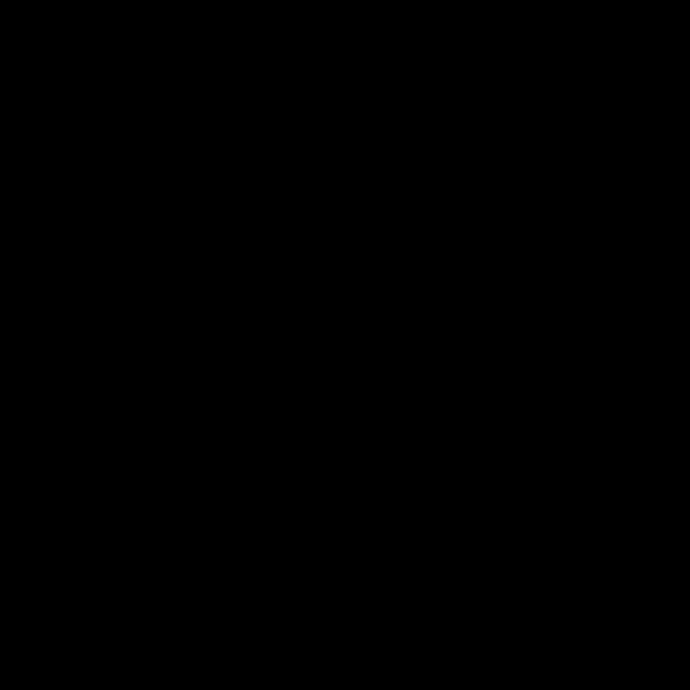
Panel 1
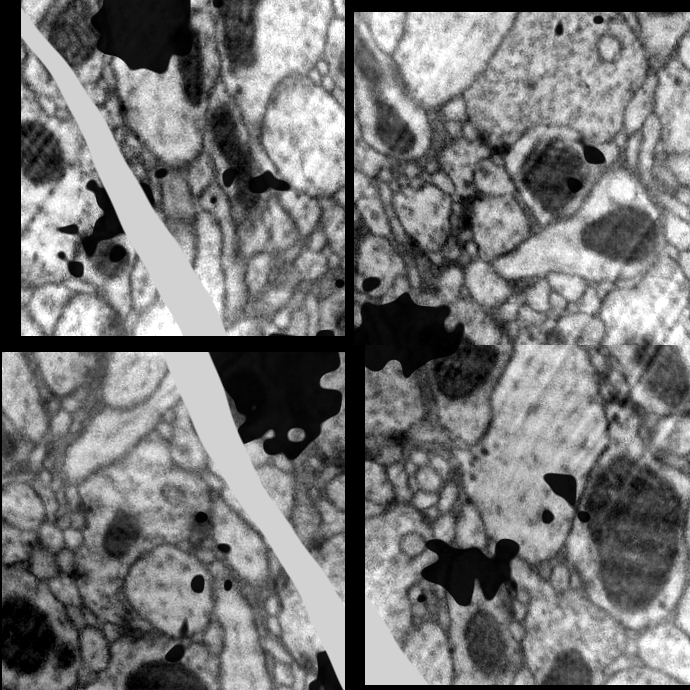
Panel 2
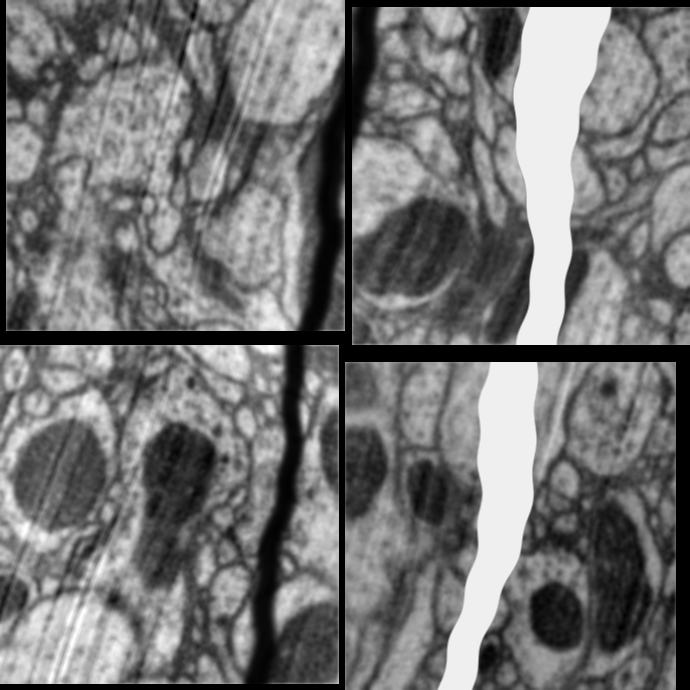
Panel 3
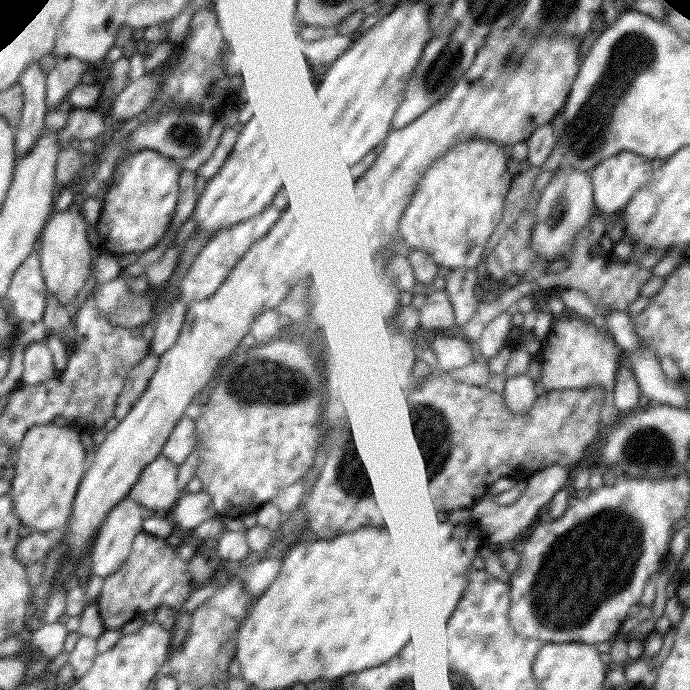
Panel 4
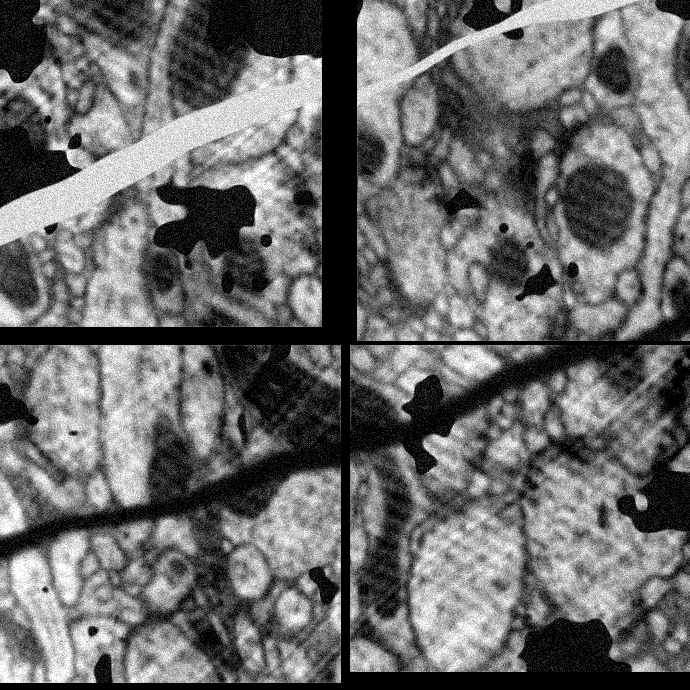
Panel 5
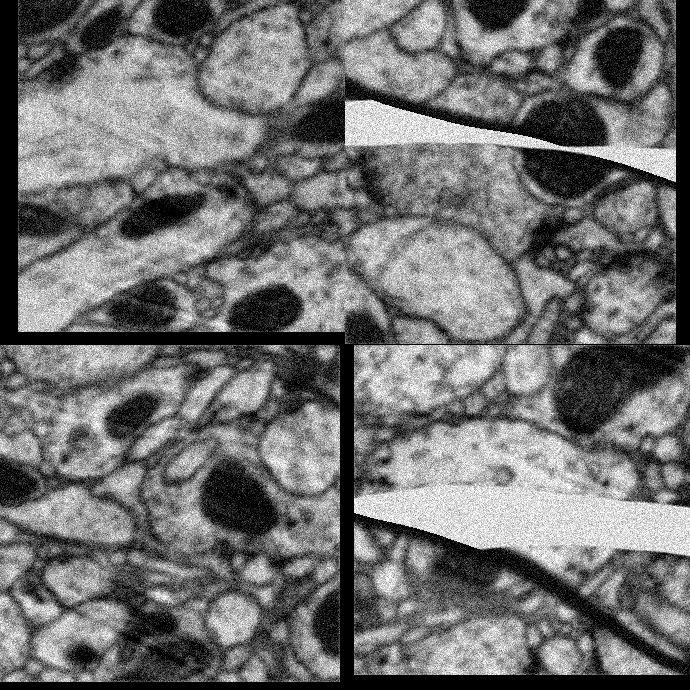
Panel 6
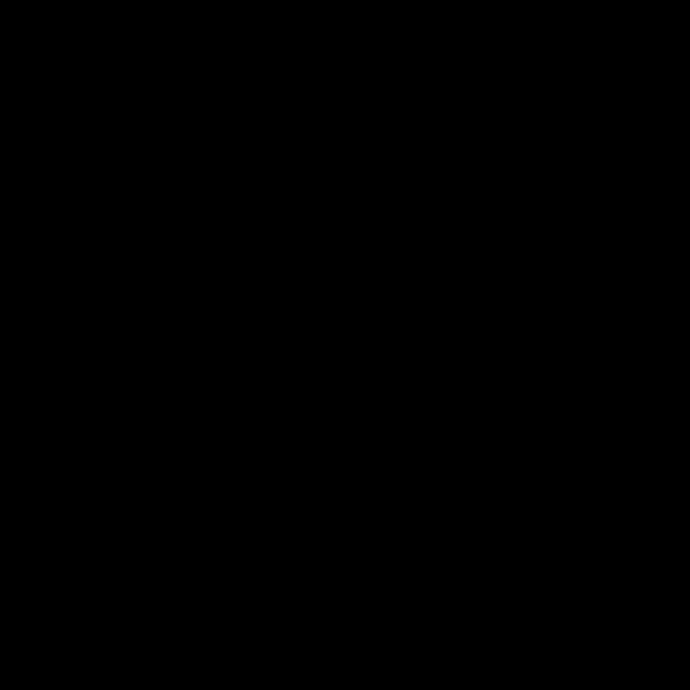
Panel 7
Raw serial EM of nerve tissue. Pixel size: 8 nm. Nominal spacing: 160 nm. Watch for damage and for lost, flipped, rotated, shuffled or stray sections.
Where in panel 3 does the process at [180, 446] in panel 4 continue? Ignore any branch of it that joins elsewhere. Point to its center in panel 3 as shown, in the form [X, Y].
[428, 134]

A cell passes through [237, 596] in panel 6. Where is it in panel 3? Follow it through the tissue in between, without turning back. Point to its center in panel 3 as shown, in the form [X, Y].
[683, 254]

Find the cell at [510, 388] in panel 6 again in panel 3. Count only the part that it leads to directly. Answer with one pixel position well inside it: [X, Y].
[14, 153]

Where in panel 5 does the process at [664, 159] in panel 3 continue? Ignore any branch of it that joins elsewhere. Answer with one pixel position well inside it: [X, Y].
[99, 596]

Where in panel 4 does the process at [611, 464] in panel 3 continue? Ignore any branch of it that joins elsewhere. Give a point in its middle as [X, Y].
[138, 208]

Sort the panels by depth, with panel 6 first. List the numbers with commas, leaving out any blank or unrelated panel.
6, 2, 4, 5, 3

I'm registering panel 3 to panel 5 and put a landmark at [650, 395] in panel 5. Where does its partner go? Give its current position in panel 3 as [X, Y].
[58, 219]

